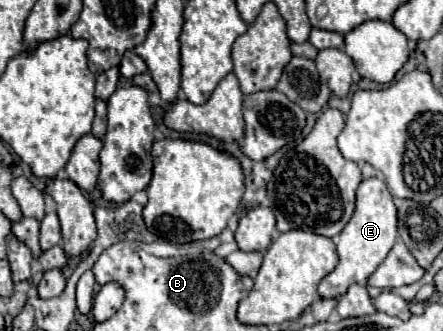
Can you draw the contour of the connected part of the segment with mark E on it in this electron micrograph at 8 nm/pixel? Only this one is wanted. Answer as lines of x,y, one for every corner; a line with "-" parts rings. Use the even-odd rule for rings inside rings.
380,177
364,179
356,191
356,211
352,219
342,229
342,233
334,237
338,265
320,281
318,293
322,297
340,297
352,283
364,283
388,255
388,251
396,243
396,237
396,205
386,183

